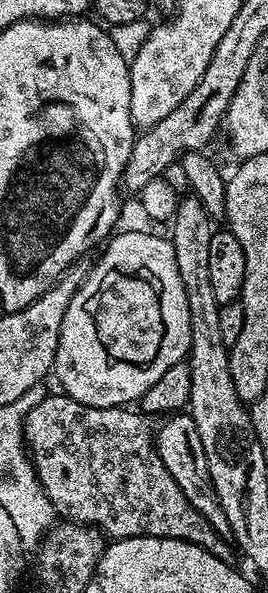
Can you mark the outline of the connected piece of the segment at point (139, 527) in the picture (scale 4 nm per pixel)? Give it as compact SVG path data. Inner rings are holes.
M47 395L43 401L36 403L36 407L32 407L32 411L28 411L24 426L24 445L28 450L28 457L33 464L34 473L38 476L38 482L48 495L54 512L59 518L65 519L67 522L75 525L92 525L95 529L101 529L103 534L110 539L121 539L123 537L163 537L164 539L180 539L181 541L187 541L193 545L199 545L204 551L216 555L216 559L220 559L221 561L233 562L235 560L235 550L228 544L227 538L219 537L217 531L208 523L208 519L204 519L204 515L200 515L200 511L189 507L181 507L182 509L158 509L158 485L167 484L167 482L170 481L170 476L162 465L162 460L156 448L156 433L152 425L150 429L151 418L147 416L147 414L141 411L135 411L135 413L133 413L133 408L130 407L119 407L117 409L88 407L84 403L76 403L76 399L72 399L71 397L65 395L57 396L58 397Z

